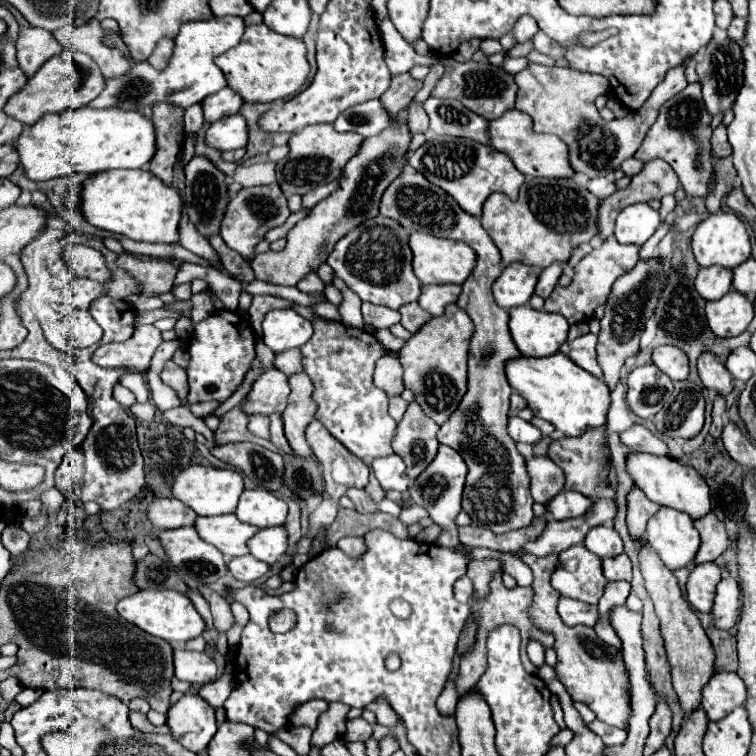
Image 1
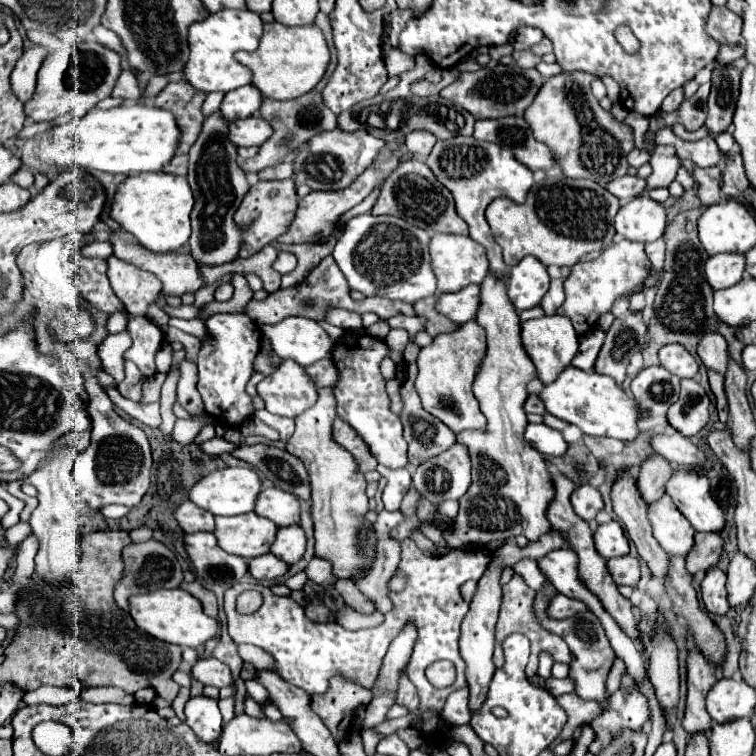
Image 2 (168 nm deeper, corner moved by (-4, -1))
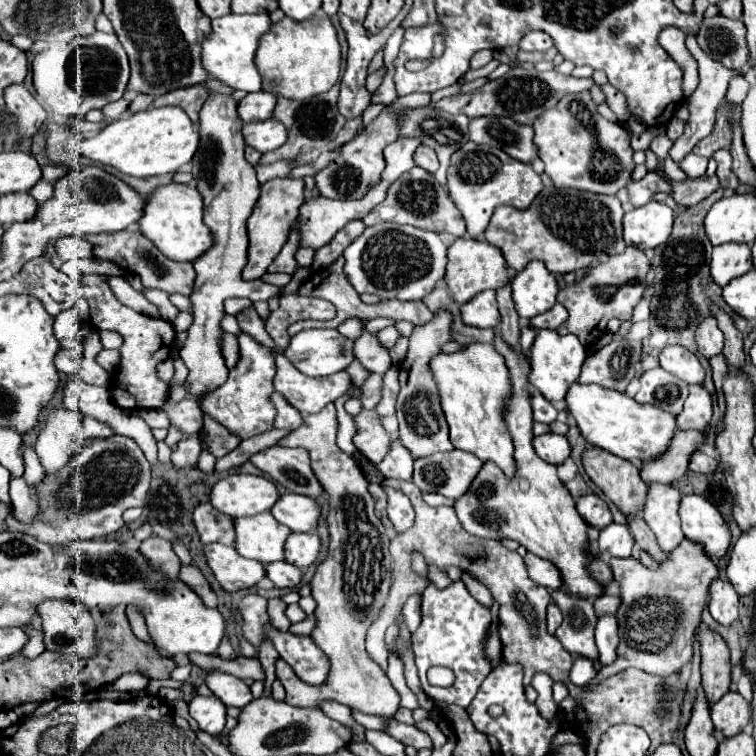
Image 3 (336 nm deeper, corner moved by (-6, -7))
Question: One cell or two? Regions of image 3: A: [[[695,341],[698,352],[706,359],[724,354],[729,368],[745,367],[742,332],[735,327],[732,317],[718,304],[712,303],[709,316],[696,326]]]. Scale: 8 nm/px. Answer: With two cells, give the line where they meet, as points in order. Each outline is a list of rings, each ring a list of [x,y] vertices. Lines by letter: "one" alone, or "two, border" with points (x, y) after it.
A: two, border (710, 312), (716, 320), (718, 330), (723, 336), (722, 353)

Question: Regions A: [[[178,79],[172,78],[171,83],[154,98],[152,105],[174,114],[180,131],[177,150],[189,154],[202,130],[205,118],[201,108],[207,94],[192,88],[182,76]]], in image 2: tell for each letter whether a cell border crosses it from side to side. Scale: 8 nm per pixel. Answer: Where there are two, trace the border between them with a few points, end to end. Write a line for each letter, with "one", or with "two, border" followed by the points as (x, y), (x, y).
A: one

